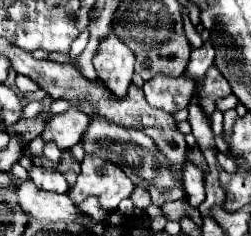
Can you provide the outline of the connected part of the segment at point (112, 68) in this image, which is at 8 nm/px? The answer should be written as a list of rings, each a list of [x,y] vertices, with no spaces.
[[[115,31],[99,43],[99,51],[93,59],[93,65],[97,69],[99,81],[115,93],[119,99],[127,95],[127,89],[133,79],[133,65],[135,65],[135,55],[123,43]]]

